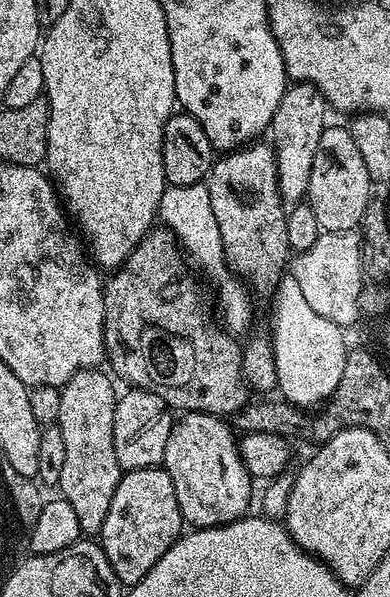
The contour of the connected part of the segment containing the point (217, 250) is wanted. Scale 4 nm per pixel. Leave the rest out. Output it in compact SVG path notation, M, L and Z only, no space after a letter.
M205 183L188 186L171 184L166 187L158 203L158 216L161 223L177 238L185 259L199 273L207 272L214 279L214 284L218 287L218 304L222 307L221 323L231 333L239 334L238 332L244 331L250 324L251 293L247 285L230 271L230 265L226 262L224 246L220 242L220 226L216 226L216 214L212 214Z

